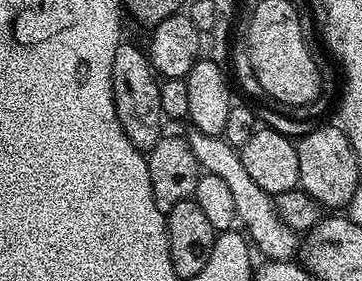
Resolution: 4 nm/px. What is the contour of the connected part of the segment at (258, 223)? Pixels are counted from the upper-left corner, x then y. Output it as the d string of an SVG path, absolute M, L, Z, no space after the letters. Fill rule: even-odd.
M194 130L188 131L185 139L189 142L193 158L197 158L200 169L209 174L217 174L217 178L221 178L229 186L229 191L233 193L233 203L237 205L238 223L244 224L242 227L258 255L260 252L260 257L268 260L292 259L299 244L301 248L300 237L279 217L279 209L272 193L261 190L261 186L257 186L257 182L249 178L240 149L229 146L222 136L206 136Z

